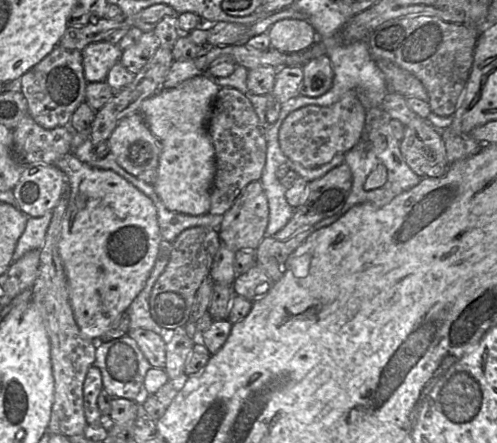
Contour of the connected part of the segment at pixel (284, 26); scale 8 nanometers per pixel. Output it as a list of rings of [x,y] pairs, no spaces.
[[[283,19],[275,22],[267,31],[272,48],[296,53],[310,48],[317,41],[317,33],[305,19]]]

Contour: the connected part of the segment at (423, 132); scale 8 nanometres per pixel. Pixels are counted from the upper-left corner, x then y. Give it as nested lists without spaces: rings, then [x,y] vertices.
[[[427,119],[415,120],[404,127],[400,151],[421,178],[442,177],[449,167],[441,132]]]

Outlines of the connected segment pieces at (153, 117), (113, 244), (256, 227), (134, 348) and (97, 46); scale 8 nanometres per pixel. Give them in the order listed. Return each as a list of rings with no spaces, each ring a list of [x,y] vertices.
[[[198,75],[174,88],[161,89],[141,103],[139,112],[160,142],[158,174],[152,186],[170,211],[191,216],[209,213],[216,160],[208,123],[220,88],[206,75]]]
[[[73,153],[63,155],[56,166],[67,176],[68,205],[62,220],[59,254],[67,276],[74,319],[89,340],[99,338],[131,305],[143,290],[154,267],[162,241],[157,209],[153,201],[128,180],[112,170],[99,169],[79,160]]]
[[[260,181],[249,183],[223,215],[218,232],[221,243],[234,252],[256,251],[269,220],[268,200]]]
[[[125,335],[109,342],[97,343],[96,360],[94,366],[102,373],[104,389],[114,398],[124,398],[136,401],[141,405],[144,394],[144,379],[148,370],[152,367],[138,347],[135,340]]]
[[[106,41],[94,42],[82,51],[84,76],[88,83],[105,81],[110,69],[120,61],[123,50]]]

